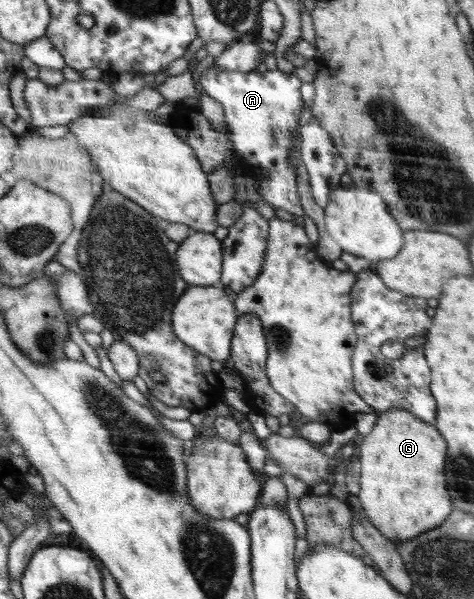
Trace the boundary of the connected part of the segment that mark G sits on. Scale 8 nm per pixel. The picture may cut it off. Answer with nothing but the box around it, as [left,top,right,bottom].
[357,408,452,545]

